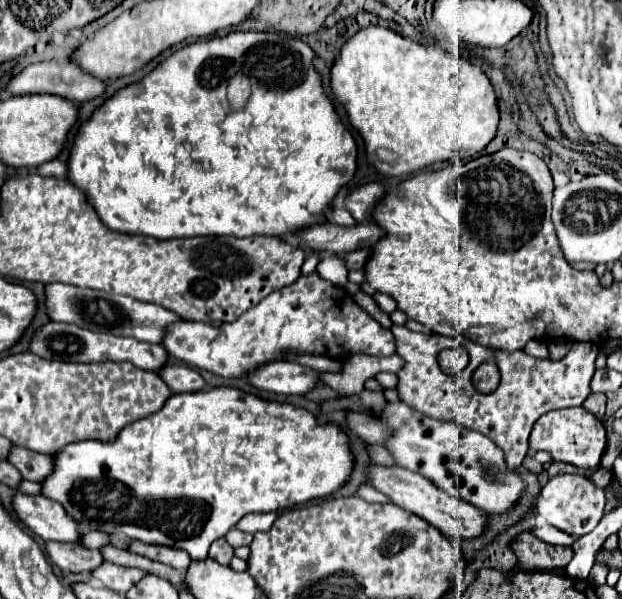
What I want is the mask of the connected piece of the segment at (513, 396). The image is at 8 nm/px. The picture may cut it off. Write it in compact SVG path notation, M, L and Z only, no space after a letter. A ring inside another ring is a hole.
M392 325L392 333L396 339L396 353L404 359L404 367L396 373L398 375L396 391L400 395L400 401L404 401L408 407L412 405L412 409L428 417L440 421L452 421L490 437L504 451L508 469L518 469L522 459L526 457L528 435L534 421L552 409L582 405L584 399L590 395L590 379L596 371L594 359L598 355L598 347L594 343L572 343L572 349L564 359L552 361L552 359L530 357L524 351L512 351L512 353L496 351L472 343L470 339L464 337L452 339L444 335L414 333L398 325ZM458 345L462 345L468 351L470 363L464 371L452 377L440 369L438 353L444 349L456 349ZM488 359L496 361L502 379L494 393L482 395L472 387L470 377L474 369Z

